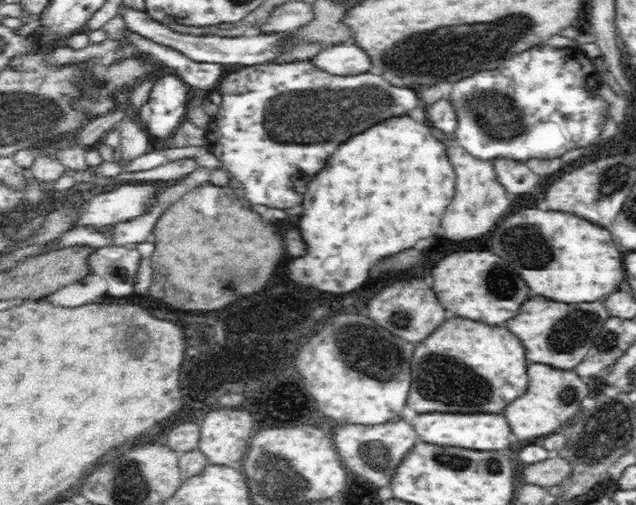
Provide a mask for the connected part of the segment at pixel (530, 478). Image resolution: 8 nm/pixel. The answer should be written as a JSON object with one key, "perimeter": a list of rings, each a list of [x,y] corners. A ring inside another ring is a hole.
{"perimeter":[[[553,455],[545,461],[533,463],[522,471],[525,483],[538,486],[560,486],[560,484],[573,475],[573,465],[564,457]]]}

